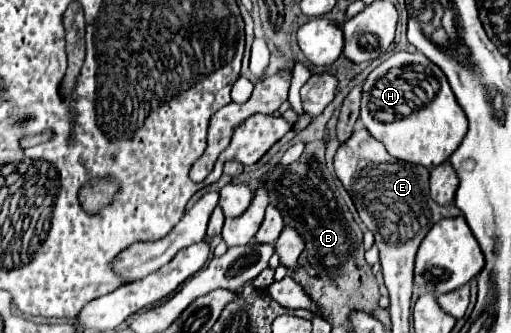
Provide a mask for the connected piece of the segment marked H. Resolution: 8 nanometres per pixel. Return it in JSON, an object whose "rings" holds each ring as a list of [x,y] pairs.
{"rings":[[[393,53],[363,83],[361,123],[401,161],[427,169],[447,161],[467,133],[467,117],[459,107],[445,73],[421,53]]]}

